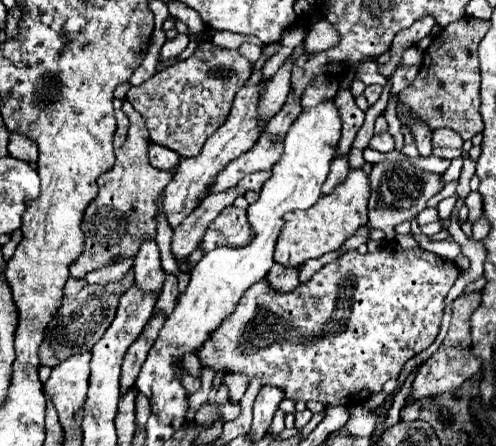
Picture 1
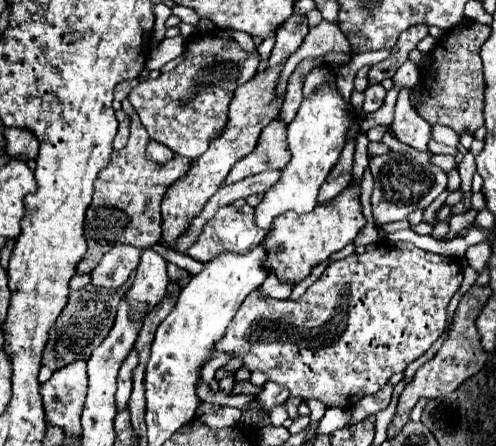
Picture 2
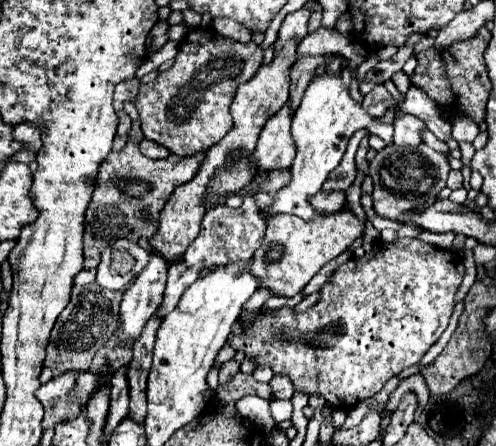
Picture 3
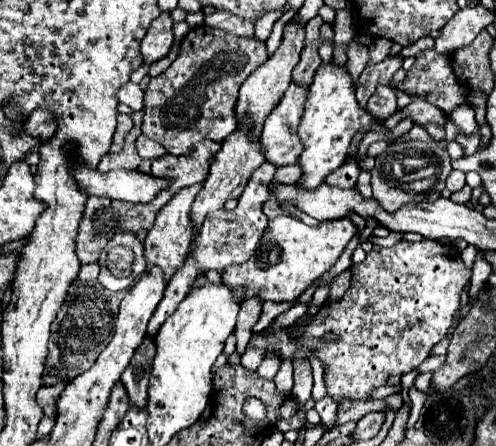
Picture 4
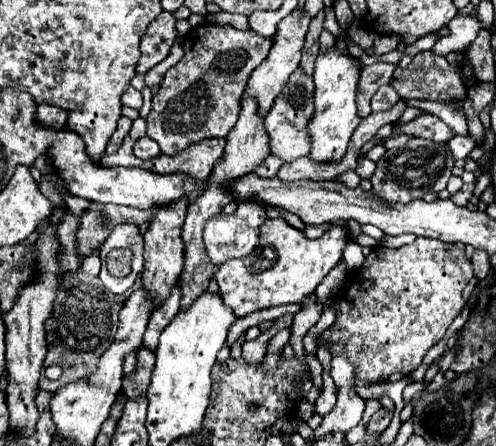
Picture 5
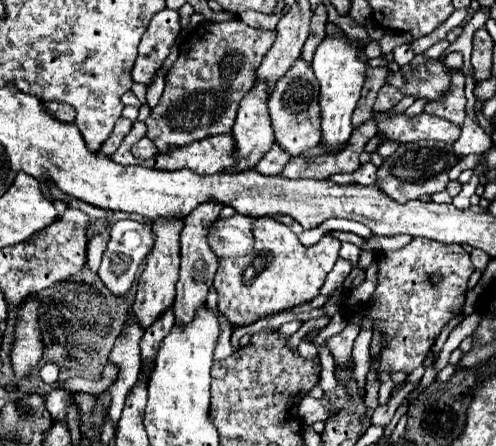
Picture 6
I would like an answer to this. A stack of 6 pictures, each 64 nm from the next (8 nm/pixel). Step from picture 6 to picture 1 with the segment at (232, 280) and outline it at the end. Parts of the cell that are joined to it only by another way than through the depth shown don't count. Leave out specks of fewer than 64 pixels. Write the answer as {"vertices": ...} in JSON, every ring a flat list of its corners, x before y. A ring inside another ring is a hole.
{"vertices":[[350,170,348,178,336,186,336,190,328,196,322,196,316,206,306,212,288,212,284,214,284,228,280,230,280,238,274,248,274,262,284,268,302,268,306,260,320,258,326,252,338,250,350,236,356,234,360,226,368,222,368,196,370,182,364,170]]}

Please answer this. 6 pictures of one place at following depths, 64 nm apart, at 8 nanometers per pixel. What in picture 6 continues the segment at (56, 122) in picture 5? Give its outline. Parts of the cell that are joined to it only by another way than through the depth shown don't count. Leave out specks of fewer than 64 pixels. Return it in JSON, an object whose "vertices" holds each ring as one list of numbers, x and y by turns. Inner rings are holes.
{"vertices":[[48,102,46,104,46,110,50,112,50,114,54,114,58,120,62,120,62,122,74,122,74,118,76,118,76,112,70,108,70,106,66,106,66,104,58,104,58,102]]}

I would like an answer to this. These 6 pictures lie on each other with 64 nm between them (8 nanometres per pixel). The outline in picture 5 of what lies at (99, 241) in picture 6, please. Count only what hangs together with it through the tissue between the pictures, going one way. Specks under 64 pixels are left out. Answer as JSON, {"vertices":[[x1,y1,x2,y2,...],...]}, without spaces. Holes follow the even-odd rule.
{"vertices":[[96,248,96,252,92,252,92,256,88,256,88,260,82,260,82,272,90,274,90,276,98,276,100,272,100,248]]}

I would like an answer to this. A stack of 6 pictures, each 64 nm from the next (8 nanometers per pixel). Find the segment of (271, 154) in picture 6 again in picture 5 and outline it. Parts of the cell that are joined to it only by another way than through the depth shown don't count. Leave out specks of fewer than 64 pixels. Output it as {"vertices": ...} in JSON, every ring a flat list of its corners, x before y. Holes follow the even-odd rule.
{"vertices":[[268,154,266,160,256,168,256,174,258,174,258,176,276,176,276,172,280,170,282,164,284,164,282,160,276,160,276,156]]}

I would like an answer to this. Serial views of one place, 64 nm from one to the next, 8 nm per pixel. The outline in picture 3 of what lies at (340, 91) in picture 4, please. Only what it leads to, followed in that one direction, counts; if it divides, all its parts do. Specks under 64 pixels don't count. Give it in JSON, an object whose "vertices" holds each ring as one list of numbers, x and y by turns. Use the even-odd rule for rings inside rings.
{"vertices":[[340,72,330,74,318,74,314,76,314,80,310,82,310,86,306,88,306,94,294,114,292,120,292,136,296,142,296,158,292,164,292,180,288,186,284,186,276,196,274,196,274,206,272,212,264,212,264,218,276,214,276,212,298,212,299,217,305,221,309,221,314,217,314,210,310,208,310,196,314,196,316,192,320,192,326,176,340,164,348,140,352,138,352,134,356,130,368,130,370,134,380,136,386,144,392,144,392,134,394,134,394,126,392,124,382,124,376,118,372,118,358,102,352,100,346,84,342,82]]}

